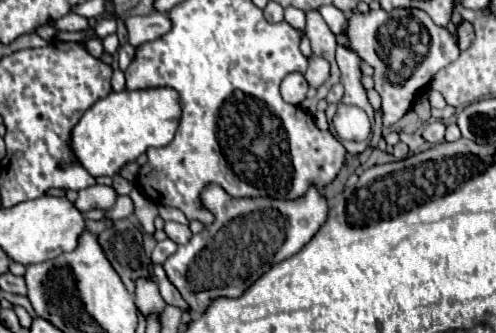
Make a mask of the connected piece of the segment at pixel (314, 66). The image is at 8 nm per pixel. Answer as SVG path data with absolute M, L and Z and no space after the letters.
M312 56L312 58L310 58L308 72L304 74L306 82L308 82L312 88L318 88L320 84L326 82L328 76L330 76L330 64L328 64L324 58L316 58L316 56Z

